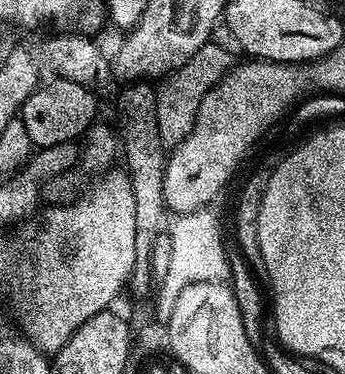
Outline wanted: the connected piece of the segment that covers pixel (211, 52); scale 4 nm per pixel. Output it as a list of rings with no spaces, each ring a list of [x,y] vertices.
[[[216,41],[205,43],[184,66],[171,74],[168,82],[159,90],[157,101],[157,127],[158,136],[161,137],[163,146],[175,147],[186,139],[195,124],[196,113],[200,101],[207,92],[230,71],[235,64],[236,58]]]

